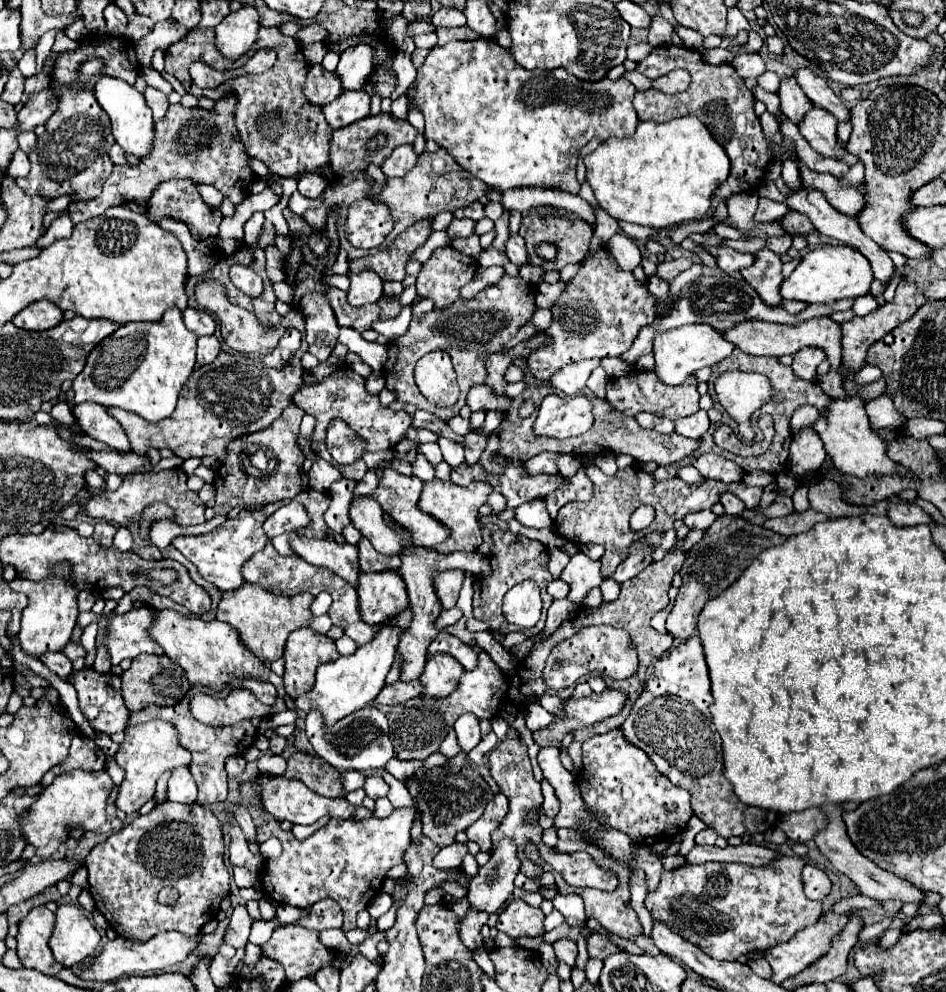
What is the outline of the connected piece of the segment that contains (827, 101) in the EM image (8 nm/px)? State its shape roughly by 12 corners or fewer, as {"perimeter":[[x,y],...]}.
{"perimeter":[[809,67],[797,69],[795,79],[815,107],[827,109],[839,121],[849,109],[831,91],[827,79]]}

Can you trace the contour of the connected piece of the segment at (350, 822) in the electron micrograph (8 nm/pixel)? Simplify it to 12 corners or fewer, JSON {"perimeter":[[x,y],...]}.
{"perimeter":[[415,809],[331,819],[305,841],[271,819],[261,869],[279,905],[335,899],[343,931],[403,863]]}

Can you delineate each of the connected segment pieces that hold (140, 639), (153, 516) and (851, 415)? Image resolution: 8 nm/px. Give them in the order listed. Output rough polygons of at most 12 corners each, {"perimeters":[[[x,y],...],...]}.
{"perimeters":[[[153,609],[109,615],[103,645],[113,665],[161,653],[147,637]],[[155,503],[145,509],[141,537],[149,539],[151,523],[171,519],[173,509]],[[859,397],[833,399],[813,429],[845,473],[893,475]]]}

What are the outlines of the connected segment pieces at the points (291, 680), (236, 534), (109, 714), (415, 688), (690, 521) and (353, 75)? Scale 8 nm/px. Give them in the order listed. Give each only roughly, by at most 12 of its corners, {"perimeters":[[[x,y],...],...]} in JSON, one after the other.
{"perimeters":[[[309,627],[289,635],[283,657],[285,691],[313,689],[317,667],[339,653]],[[277,505],[241,511],[207,535],[171,545],[221,591],[243,585],[241,563],[269,537]],[[93,669],[69,675],[95,731],[125,731],[121,679]],[[397,681],[381,689],[375,707],[399,705],[419,697],[423,685],[419,681]],[[713,511],[685,515],[689,529],[707,529],[717,515]],[[371,47],[341,53],[335,75],[343,91],[359,91],[373,71]]]}

